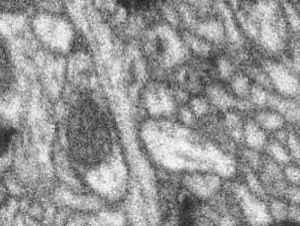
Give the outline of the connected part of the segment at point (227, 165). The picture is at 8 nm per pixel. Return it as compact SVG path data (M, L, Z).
M145 117L140 123L140 139L144 142L147 154L155 168L163 169L169 175L196 175L196 173L213 173L224 183L241 181L245 183L243 169L236 153L226 152L218 145L205 143L192 127L182 123L178 118Z

